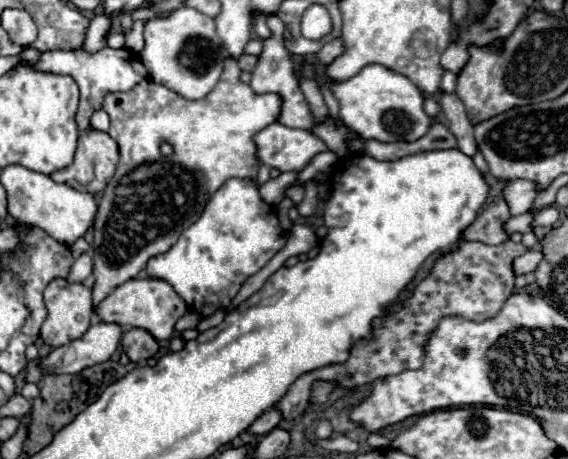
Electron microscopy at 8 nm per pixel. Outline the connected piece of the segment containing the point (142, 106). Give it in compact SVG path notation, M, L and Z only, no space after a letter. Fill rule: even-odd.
M226 58L224 60L224 72L222 72L222 78L218 80L218 84L212 88L210 94L206 94L204 98L200 100L186 100L182 96L178 96L176 92L172 92L170 88L162 86L162 84L154 84L150 78L142 80L140 84L136 84L132 90L128 92L116 92L116 94L110 94L106 96L104 100L104 110L106 114L110 116L110 130L108 134L118 142L118 150L120 150L120 162L116 166L116 172L112 176L112 180L108 182L106 190L100 194L100 202L98 202L98 214L96 214L96 220L94 220L94 276L96 276L96 282L94 282L94 308L104 300L108 298L116 286L122 286L124 282L128 282L130 278L136 278L140 270L146 268L146 262L152 258L152 256L158 256L162 252L166 252L174 242L176 238L190 226L194 224L200 214L204 212L204 206L206 206L206 200L210 200L210 196L220 188L224 186L230 178L254 178L256 172L258 172L258 154L256 154L256 144L254 144L254 136L270 126L274 120L280 118L280 110L282 110L282 96L280 94L254 94L250 84L242 82L240 80L240 70L238 70L238 64L234 58ZM162 140L168 140L172 146L174 146L174 156L162 156L160 154L160 142Z

